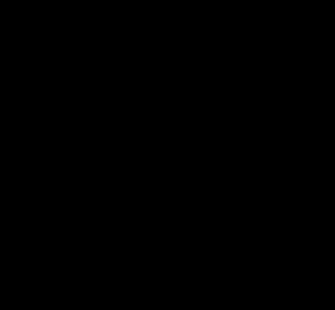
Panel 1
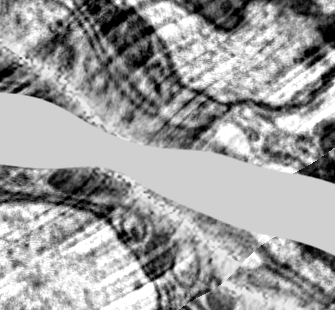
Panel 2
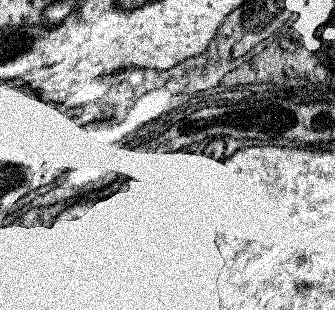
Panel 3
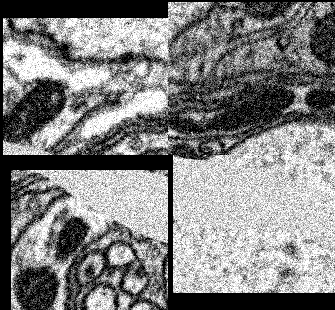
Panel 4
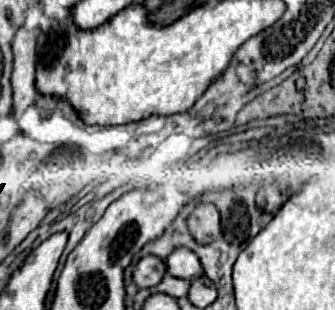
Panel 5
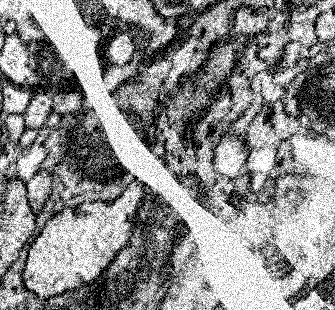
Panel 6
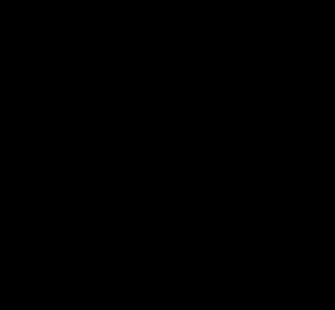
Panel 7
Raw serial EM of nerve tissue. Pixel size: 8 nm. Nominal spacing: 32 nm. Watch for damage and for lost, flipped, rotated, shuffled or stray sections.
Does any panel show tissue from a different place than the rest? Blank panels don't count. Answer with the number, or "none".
6

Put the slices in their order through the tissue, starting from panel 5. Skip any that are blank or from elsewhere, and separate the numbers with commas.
5, 4, 3, 2

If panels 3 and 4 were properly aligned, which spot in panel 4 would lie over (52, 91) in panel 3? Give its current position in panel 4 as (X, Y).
(83, 45)

